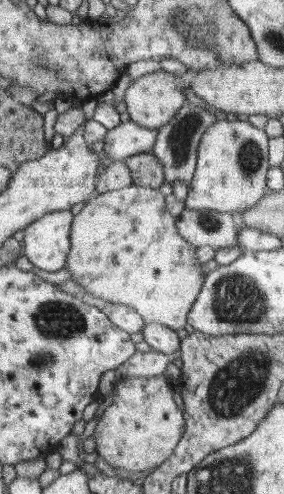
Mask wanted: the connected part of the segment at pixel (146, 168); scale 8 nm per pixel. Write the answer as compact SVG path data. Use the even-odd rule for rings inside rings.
M151 151L137 154L125 161L135 179L135 185L149 188L163 186L163 182L165 182L163 162L159 162Z

